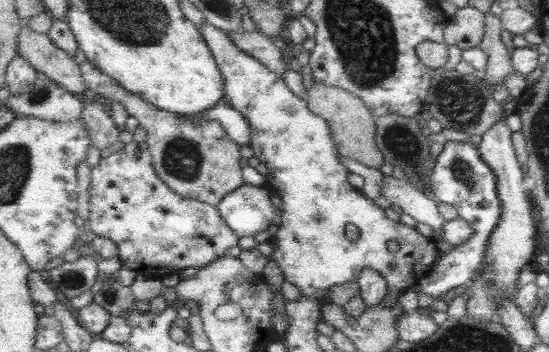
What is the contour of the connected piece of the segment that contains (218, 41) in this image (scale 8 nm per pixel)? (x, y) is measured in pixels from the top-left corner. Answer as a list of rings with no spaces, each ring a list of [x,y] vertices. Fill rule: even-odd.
[[[208,21],[200,28],[224,75],[224,102],[239,110],[250,123],[250,147],[255,153],[254,156],[259,159],[260,167],[271,175],[271,183],[266,182],[266,185],[282,200],[283,212],[276,222],[277,233],[269,241],[273,253],[268,259],[277,263],[285,281],[295,285],[301,295],[322,303],[324,307],[329,305],[326,297],[332,287],[346,282],[357,282],[362,270],[366,268],[374,268],[386,277],[390,293],[401,294],[416,287],[426,277],[430,267],[434,267],[441,260],[443,252],[438,249],[437,240],[423,236],[414,227],[406,226],[400,221],[390,220],[384,214],[384,208],[378,207],[374,199],[367,198],[366,194],[348,182],[350,170],[340,162],[341,154],[335,145],[329,122],[322,118],[322,115],[310,110],[308,99],[299,97],[286,85],[283,78],[270,70],[270,67],[234,44],[228,32]],[[348,224],[358,228],[359,237],[355,242],[346,236]]]

